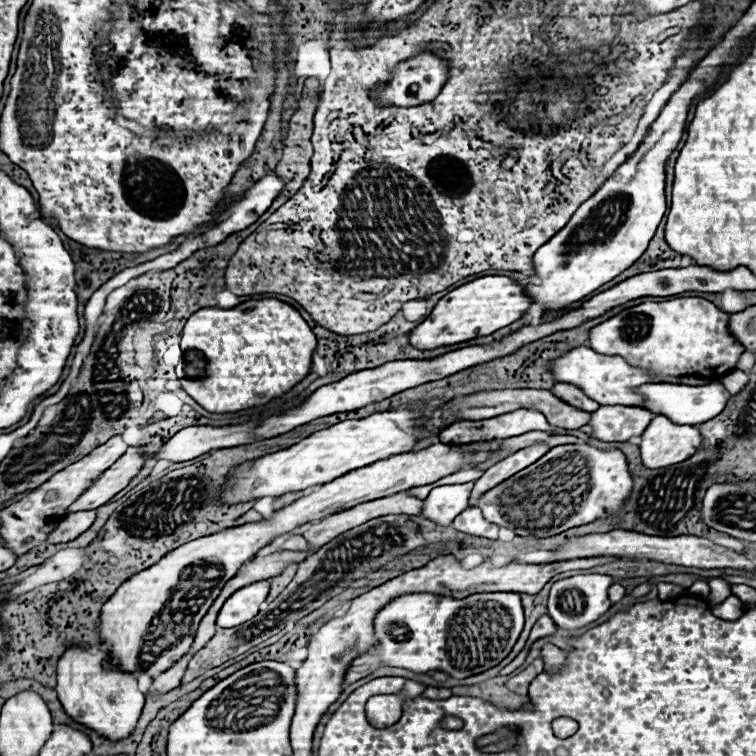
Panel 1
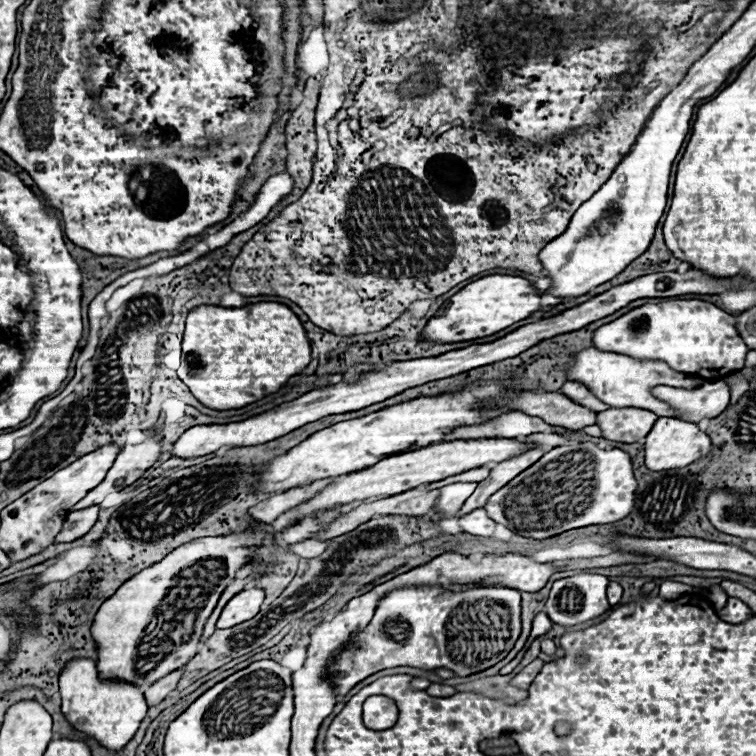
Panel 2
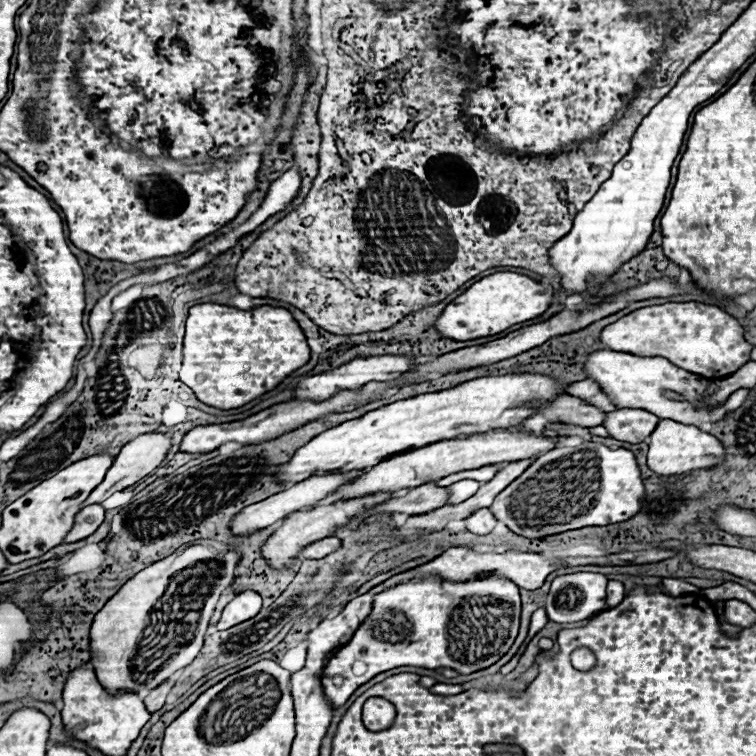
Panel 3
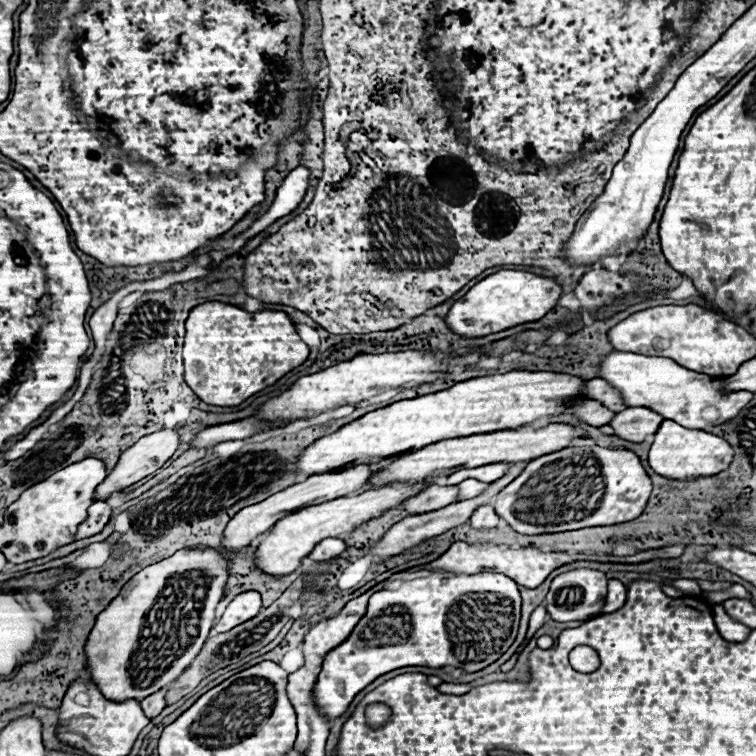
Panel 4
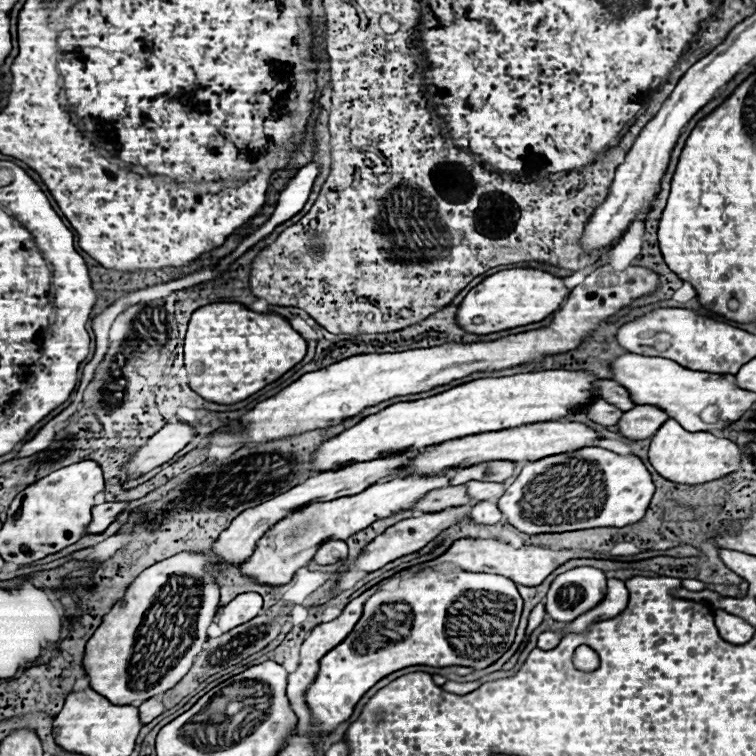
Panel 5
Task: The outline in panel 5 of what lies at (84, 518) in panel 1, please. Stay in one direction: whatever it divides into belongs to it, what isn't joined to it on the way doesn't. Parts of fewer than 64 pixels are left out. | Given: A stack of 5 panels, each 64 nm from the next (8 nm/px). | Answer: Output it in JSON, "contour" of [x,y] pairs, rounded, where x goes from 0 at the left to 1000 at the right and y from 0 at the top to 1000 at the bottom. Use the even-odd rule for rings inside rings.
{"contour":[[[135,664],[122,675],[122,693],[116,696],[116,706],[138,704],[164,675],[169,664]]]}

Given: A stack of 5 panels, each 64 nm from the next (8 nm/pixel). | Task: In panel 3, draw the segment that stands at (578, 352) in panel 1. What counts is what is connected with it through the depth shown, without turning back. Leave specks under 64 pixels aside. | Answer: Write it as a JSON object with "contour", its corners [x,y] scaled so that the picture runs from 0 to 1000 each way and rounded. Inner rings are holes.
{"contour":[[[791,463],[778,471],[775,492],[778,492],[778,500],[796,508],[796,516],[804,521],[804,526],[810,526],[810,532],[815,532],[817,540],[844,537],[852,542],[862,542],[862,548],[873,553],[889,553],[910,563],[926,563],[929,558],[950,558],[960,548],[968,548],[971,542],[976,542],[989,526],[989,516],[974,516],[966,521],[960,532],[950,534],[947,540],[937,540],[934,534],[929,534],[929,526],[934,524],[939,503],[926,495],[902,489],[873,471],[857,474],[857,471],[839,471],[831,466]],[[878,519],[894,519],[902,524],[902,529],[884,526]]]}

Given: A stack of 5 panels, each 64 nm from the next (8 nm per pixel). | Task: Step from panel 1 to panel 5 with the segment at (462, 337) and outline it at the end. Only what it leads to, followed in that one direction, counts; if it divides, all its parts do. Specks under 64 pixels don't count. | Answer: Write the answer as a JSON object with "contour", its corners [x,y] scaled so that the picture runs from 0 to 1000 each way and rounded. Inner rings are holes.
{"contour":[[[677,354],[646,365],[638,376],[624,381],[614,399],[606,407],[603,423],[614,437],[624,442],[651,442],[683,431],[696,431],[714,426],[741,410],[741,402],[754,389],[754,381],[746,378],[746,368],[704,357],[704,354]]]}

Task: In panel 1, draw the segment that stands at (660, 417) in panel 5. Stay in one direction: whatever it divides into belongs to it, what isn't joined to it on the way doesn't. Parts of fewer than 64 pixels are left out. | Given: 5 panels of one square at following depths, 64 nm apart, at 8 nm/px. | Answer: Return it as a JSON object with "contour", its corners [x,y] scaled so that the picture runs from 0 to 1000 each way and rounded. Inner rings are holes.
{"contour":[[[794,537],[794,542],[783,545],[778,561],[786,566],[783,577],[796,585],[831,585],[833,579],[849,577],[852,569],[857,566],[857,558],[862,558],[865,550],[868,548],[862,548],[860,542],[841,540],[841,537]]]}

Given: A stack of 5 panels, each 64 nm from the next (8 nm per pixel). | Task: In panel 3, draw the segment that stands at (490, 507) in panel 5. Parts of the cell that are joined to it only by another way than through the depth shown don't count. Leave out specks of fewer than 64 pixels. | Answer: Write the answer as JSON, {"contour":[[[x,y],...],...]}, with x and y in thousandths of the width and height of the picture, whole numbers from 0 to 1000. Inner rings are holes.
{"contour":[[[635,672],[635,675],[630,675],[622,685],[616,685],[614,688],[614,693],[616,693],[616,698],[622,701],[622,704],[627,704],[627,706],[646,706],[646,704],[651,704],[651,698],[656,696],[656,685],[653,685],[653,680],[648,677],[648,672]]]}

